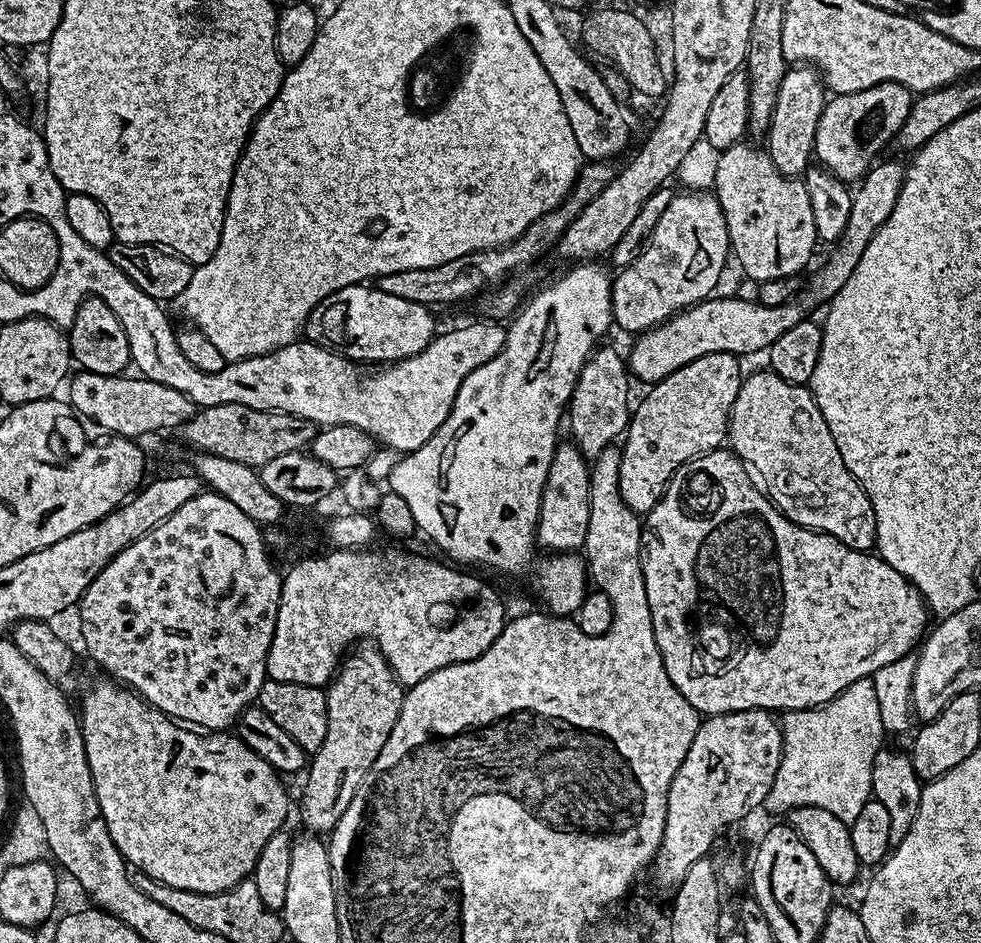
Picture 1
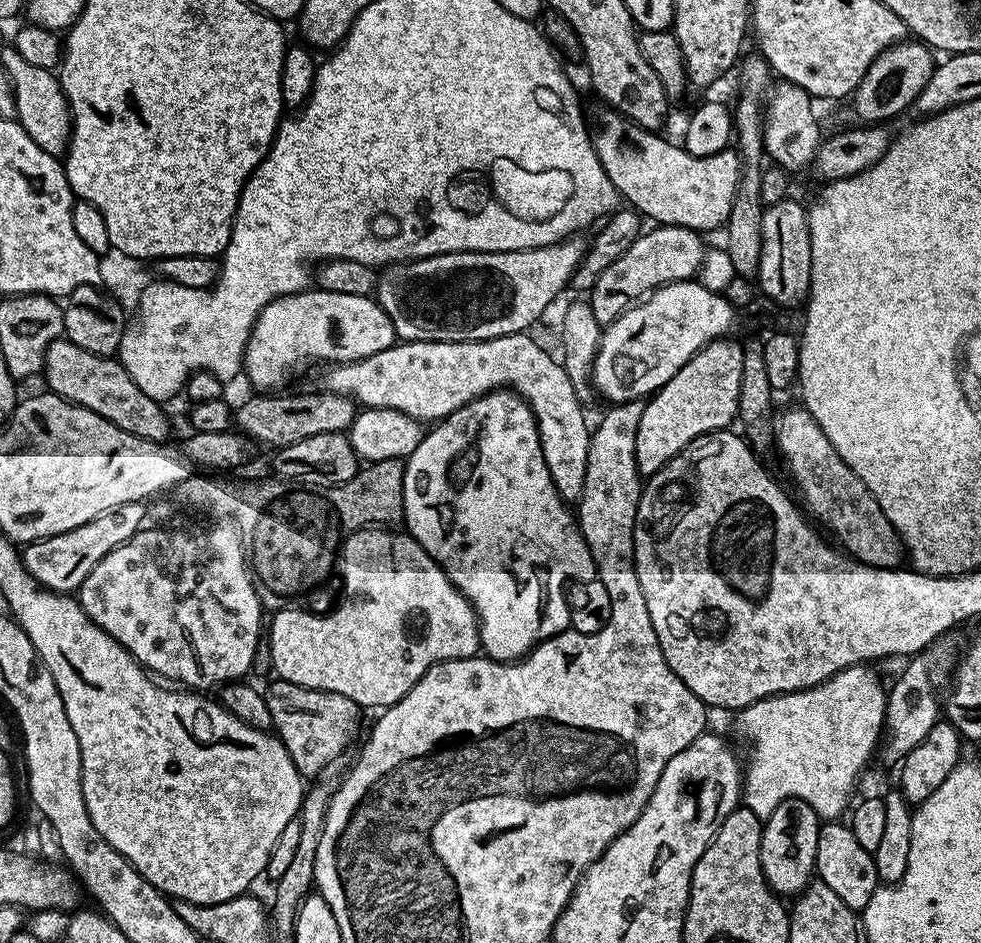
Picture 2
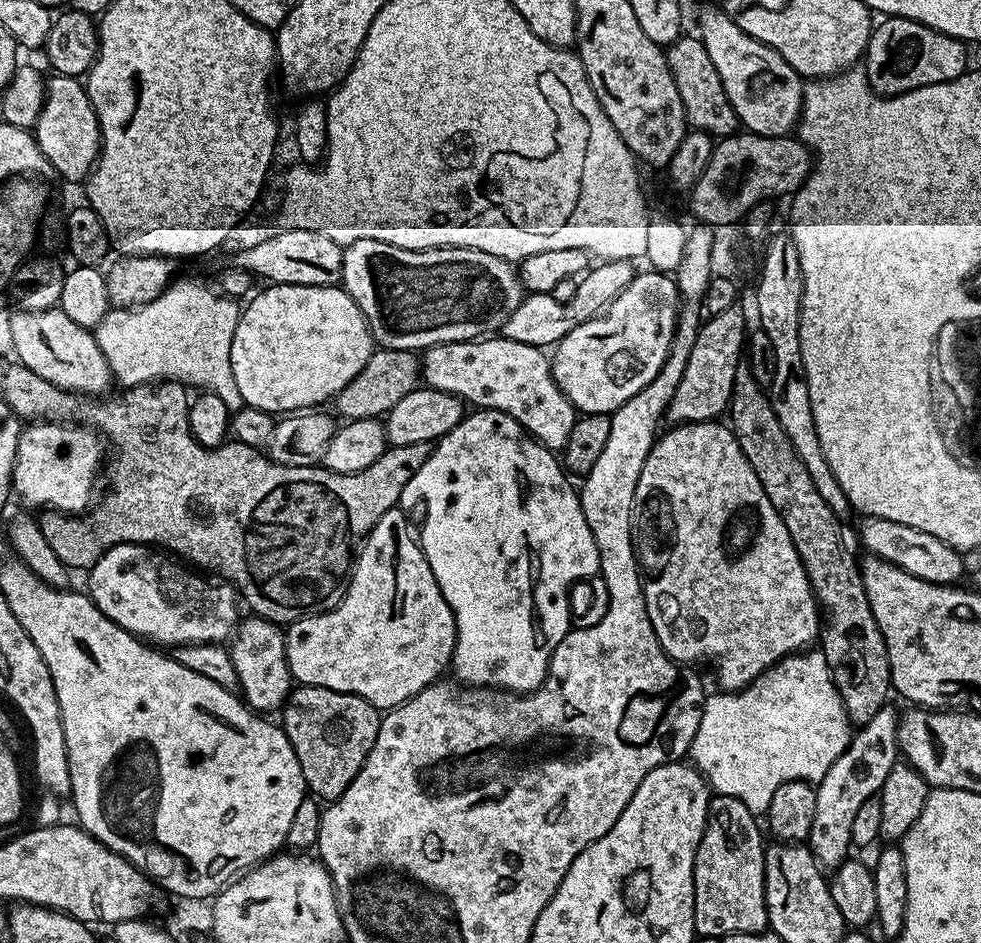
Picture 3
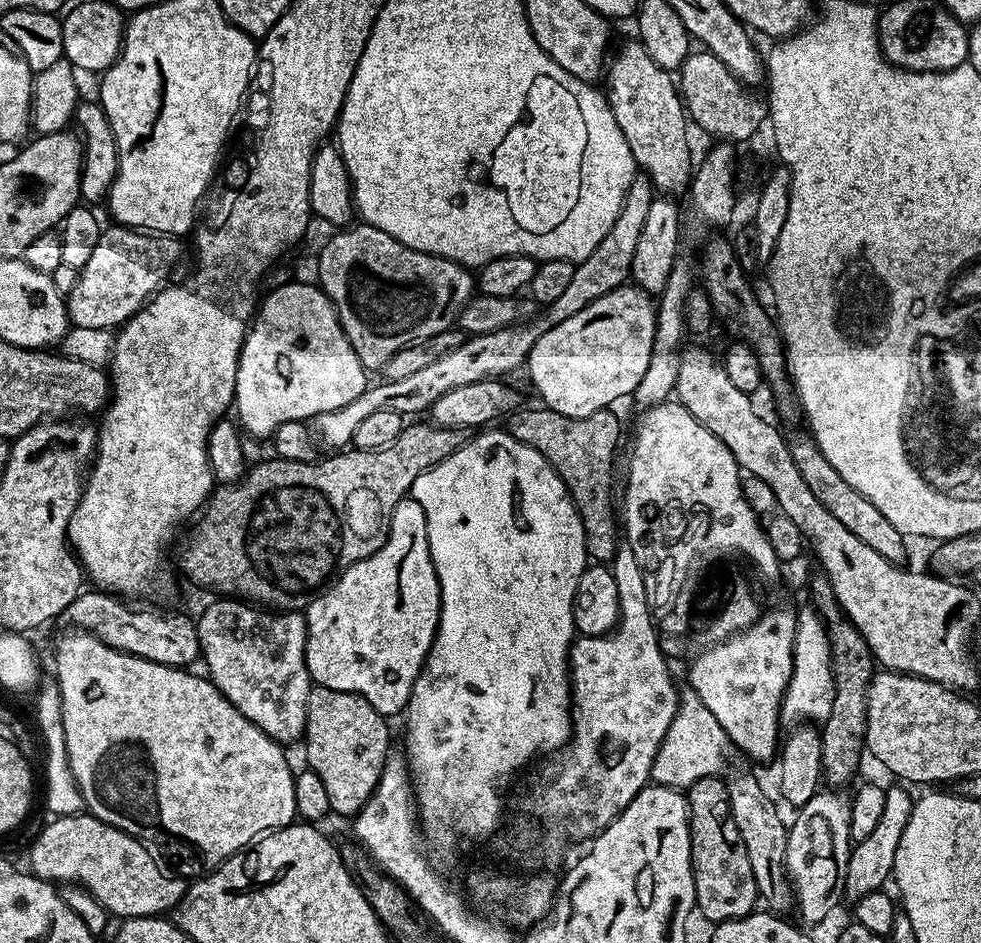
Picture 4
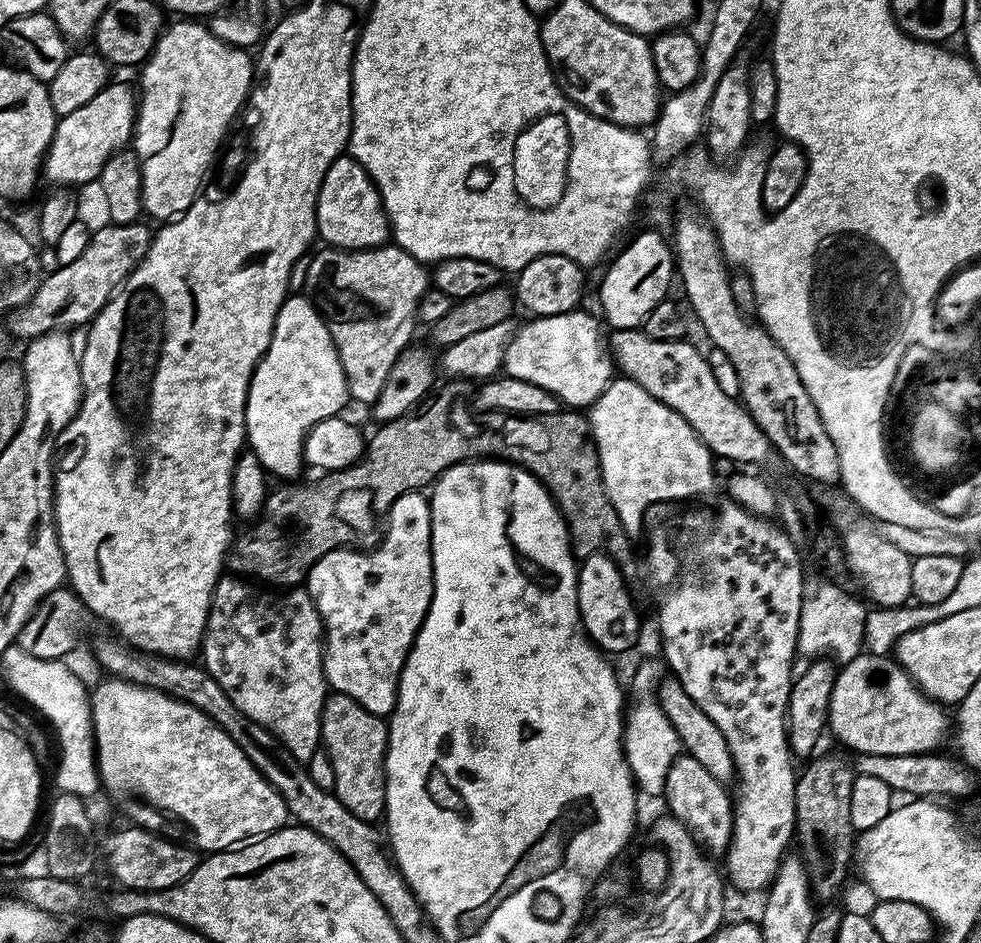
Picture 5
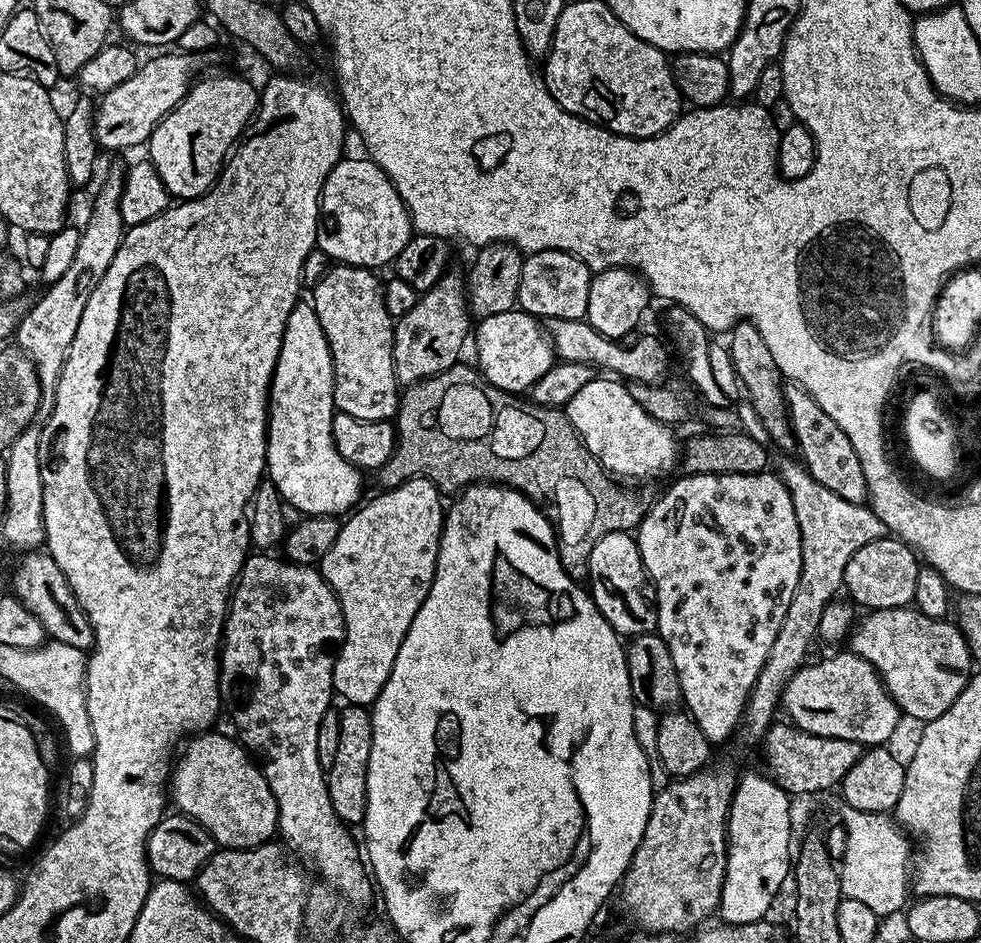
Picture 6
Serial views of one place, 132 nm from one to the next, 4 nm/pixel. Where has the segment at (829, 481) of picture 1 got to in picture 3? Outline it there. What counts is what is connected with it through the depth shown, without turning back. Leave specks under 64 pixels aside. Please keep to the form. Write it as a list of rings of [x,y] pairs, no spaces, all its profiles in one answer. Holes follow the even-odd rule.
[[[864,516],[860,524],[860,540],[864,543],[864,552],[882,558],[914,578],[922,578],[931,584],[955,585],[964,576],[965,557],[951,548],[942,538],[926,534],[926,530],[914,530],[914,526],[902,526],[901,520],[890,522],[886,518]]]

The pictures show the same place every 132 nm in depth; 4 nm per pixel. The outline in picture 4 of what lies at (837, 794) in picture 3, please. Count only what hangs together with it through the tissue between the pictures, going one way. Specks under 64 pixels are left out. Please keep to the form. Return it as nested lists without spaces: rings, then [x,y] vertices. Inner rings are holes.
[[[821,790],[798,809],[796,821],[791,821],[788,829],[784,871],[791,881],[795,911],[800,911],[801,918],[808,924],[822,923],[832,908],[844,900],[846,866],[854,843],[850,834],[851,809],[852,802],[847,795],[835,796]]]

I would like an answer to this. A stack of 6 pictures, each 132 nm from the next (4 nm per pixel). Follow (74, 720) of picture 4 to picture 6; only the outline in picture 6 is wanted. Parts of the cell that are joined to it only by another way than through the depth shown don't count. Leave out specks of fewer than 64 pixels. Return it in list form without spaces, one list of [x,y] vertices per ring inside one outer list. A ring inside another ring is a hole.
[[[216,731],[193,735],[187,741],[188,749],[179,753],[170,772],[171,803],[173,800],[183,815],[197,820],[217,845],[256,848],[267,844],[278,832],[274,794],[243,743]]]

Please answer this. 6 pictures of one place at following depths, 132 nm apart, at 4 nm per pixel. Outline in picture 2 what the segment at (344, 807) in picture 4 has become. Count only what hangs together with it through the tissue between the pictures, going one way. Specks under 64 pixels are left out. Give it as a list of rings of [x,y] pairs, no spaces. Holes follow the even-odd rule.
[[[273,679],[268,689],[263,689],[262,695],[270,710],[272,727],[275,735],[286,746],[290,758],[300,775],[305,778],[319,777],[348,747],[360,728],[362,709],[346,694],[334,694],[317,688],[298,686],[294,682]]]

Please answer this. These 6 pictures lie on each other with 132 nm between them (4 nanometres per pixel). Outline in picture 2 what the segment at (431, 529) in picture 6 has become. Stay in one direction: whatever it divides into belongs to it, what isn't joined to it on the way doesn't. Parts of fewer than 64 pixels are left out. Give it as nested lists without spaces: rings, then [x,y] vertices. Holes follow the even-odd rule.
[[[369,526],[361,528],[358,532],[353,532],[342,544],[342,568],[344,564],[344,601],[333,610],[329,616],[315,616],[312,612],[303,612],[300,608],[281,607],[275,613],[276,617],[271,617],[266,628],[266,652],[272,655],[272,664],[276,667],[275,675],[286,682],[294,682],[298,686],[307,688],[317,688],[326,690],[334,694],[346,694],[361,709],[376,708],[383,710],[392,704],[397,704],[412,687],[430,670],[430,666],[439,664],[441,660],[465,660],[477,655],[481,651],[480,647],[480,620],[476,616],[475,610],[465,596],[456,589],[450,582],[450,578],[442,571],[439,564],[433,560],[432,555],[423,548],[417,540],[410,534],[399,536],[384,526]]]

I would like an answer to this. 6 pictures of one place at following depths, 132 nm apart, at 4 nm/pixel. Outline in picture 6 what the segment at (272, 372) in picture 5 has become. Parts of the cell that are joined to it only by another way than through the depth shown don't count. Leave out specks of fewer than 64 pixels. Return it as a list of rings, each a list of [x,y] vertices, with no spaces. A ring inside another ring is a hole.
[[[297,302],[290,310],[282,346],[278,354],[276,369],[272,375],[270,389],[270,411],[268,414],[268,462],[267,479],[280,492],[284,502],[296,506],[305,517],[339,517],[339,512],[347,513],[361,503],[360,491],[364,488],[361,469],[355,468],[334,446],[332,437],[332,417],[336,412],[334,402],[334,374],[332,373],[332,355],[318,322],[318,314],[311,303]]]

